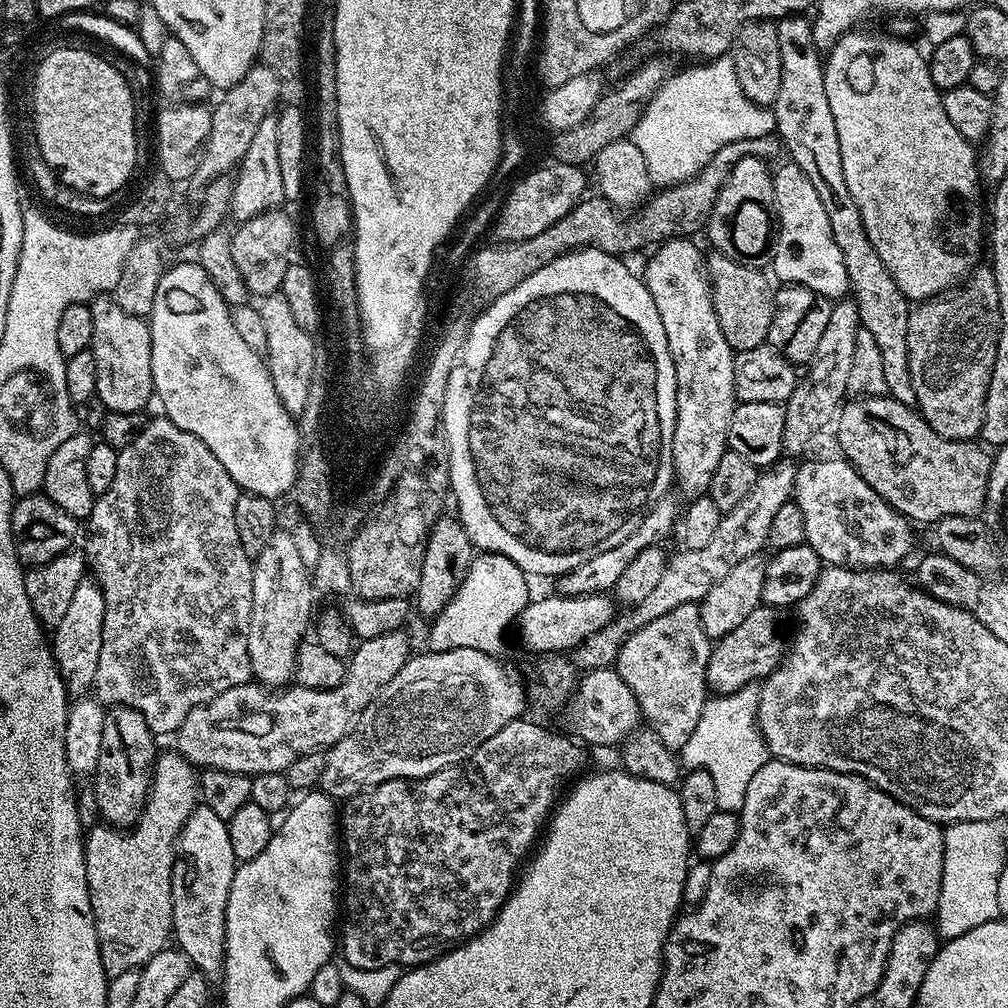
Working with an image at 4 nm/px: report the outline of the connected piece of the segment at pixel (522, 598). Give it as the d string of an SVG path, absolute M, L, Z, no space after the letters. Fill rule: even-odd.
M484 554L479 558L473 559L470 570L462 578L454 598L432 621L432 633L428 640L431 651L445 652L451 648L473 648L482 650L486 654L499 657L500 651L504 648L504 635L508 632L508 627L515 625L520 618L520 611L530 602L528 596L529 577L516 565L510 562L510 558L497 556L495 554Z

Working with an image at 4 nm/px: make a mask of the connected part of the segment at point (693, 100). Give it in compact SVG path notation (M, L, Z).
M725 54L714 60L693 64L696 64L693 68L677 76L669 75L664 80L651 100L644 105L640 120L630 135L638 150L642 150L642 158L646 158L648 173L656 186L681 184L702 170L702 166L706 166L706 162L710 162L710 158L714 158L722 146L730 146L730 142L738 142L739 139L762 138L776 130L776 118L771 107L750 102L750 98L742 94L731 55Z

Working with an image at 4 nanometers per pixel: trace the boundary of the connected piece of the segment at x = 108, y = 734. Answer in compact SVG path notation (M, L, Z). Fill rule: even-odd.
M113 705L105 711L102 726L101 753L92 775L95 798L100 816L113 827L134 824L144 807L151 788L151 768L158 755L155 735L146 724L145 716L132 707Z

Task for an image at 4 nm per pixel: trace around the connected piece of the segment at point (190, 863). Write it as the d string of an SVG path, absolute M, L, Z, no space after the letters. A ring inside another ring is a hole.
M197 805L190 818L184 823L177 840L177 857L171 880L172 930L173 939L179 951L203 973L210 982L223 977L225 958L225 908L229 901L230 884L236 873L238 862L231 849L228 823L216 815L208 806Z

